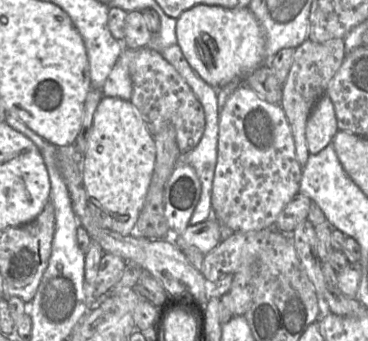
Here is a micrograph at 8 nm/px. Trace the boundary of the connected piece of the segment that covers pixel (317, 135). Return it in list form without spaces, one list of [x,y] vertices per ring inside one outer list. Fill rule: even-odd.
[[[323,95],[314,105],[306,125],[310,154],[317,154],[326,148],[338,131],[334,104],[328,95]]]

